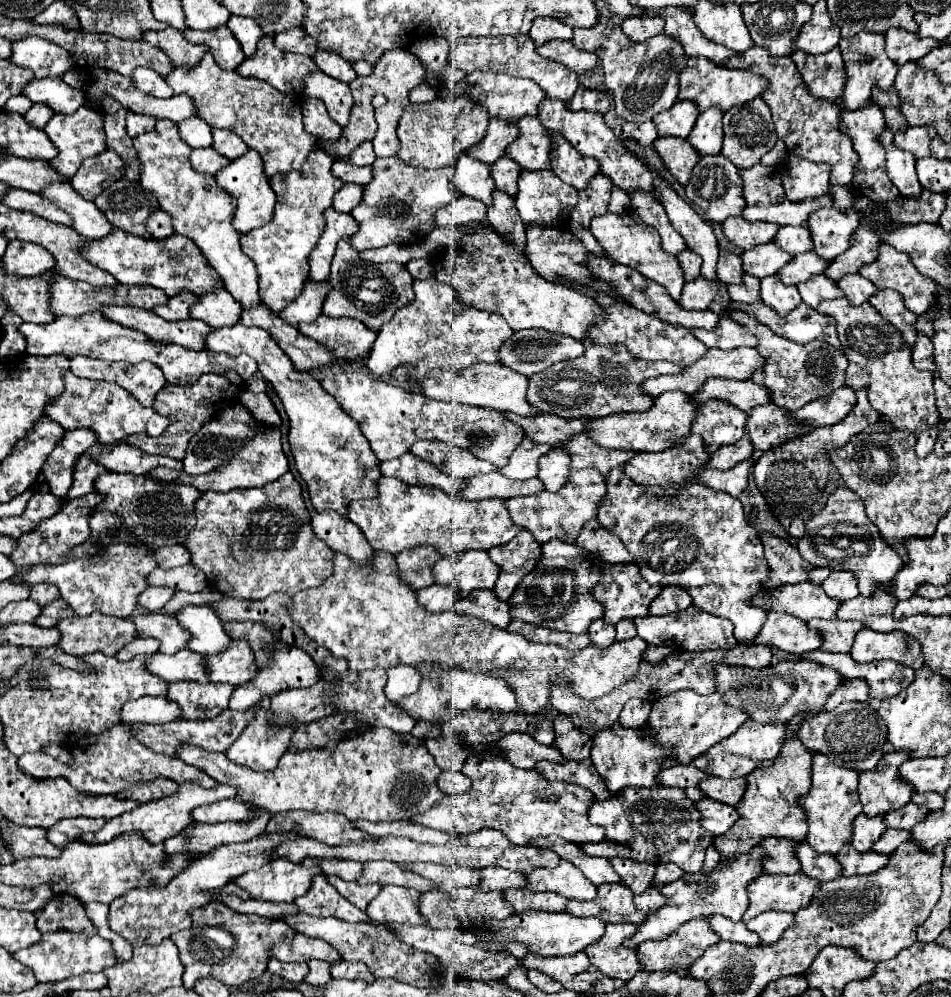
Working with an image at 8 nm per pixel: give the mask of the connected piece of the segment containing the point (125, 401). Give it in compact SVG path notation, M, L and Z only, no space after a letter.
M65 372L65 392L49 404L47 416L59 422L65 430L73 428L89 428L97 432L101 444L115 444L127 436L145 432L149 436L159 436L169 420L157 414L153 408L141 406L127 390L113 382L99 382L99 380L85 380L71 372Z

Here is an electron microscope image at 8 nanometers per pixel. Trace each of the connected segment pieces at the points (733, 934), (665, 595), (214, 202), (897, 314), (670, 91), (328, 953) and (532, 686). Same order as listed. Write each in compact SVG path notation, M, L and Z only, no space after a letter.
M711 916L709 924L721 936L721 940L739 942L745 946L759 946L761 944L761 938L755 932L747 930L747 926L743 922L733 922L725 916Z
M665 586L661 594L649 604L649 612L653 616L665 616L673 612L681 612L691 606L691 596L681 586Z
M159 120L153 132L135 138L135 148L143 166L139 182L145 190L153 192L159 198L161 210L169 212L173 220L173 230L181 236L191 238L199 246L207 262L223 278L225 290L229 290L243 308L253 308L253 304L259 304L261 298L257 294L257 268L253 260L243 254L239 244L241 234L231 224L237 202L215 182L215 176L201 174L191 168L191 148L181 140L177 124L169 120Z
M879 290L875 296L869 298L869 304L873 304L875 310L901 332L909 346L915 344L917 330L913 328L913 324L917 322L917 316L905 308L901 294L893 290Z
M595 24L593 28L577 28L573 44L581 50L597 54L605 72L605 90L611 90L613 110L627 122L651 120L657 112L669 110L677 102L679 70L685 68L687 54L679 40L659 34L645 42L629 40L621 26Z
M295 934L291 944L279 944L273 948L273 958L281 962L309 962L309 960L325 960L337 962L341 960L339 952L329 946L321 938L311 938L305 934Z
M377 552L371 566L357 566L345 554L335 554L333 564L335 564L333 574L321 586L317 586L315 590L301 590L299 594L293 596L291 618L319 646L327 648L337 658L349 660L349 670L355 670L355 672L371 670L379 666L389 668L397 664L417 666L423 660L463 668L469 672L483 672L483 674L491 674L499 670L501 676L509 682L509 686L515 690L517 702L523 706L523 712L537 714L549 702L549 690L557 678L565 678L573 686L573 692L579 698L585 698L585 700L601 698L637 674L641 656L647 648L645 640L635 636L633 640L615 642L605 650L587 646L581 652L565 652L565 648L557 648L553 644L537 644L537 642L525 640L525 636L521 634L491 628L491 624L485 624L483 620L477 620L473 616L459 616L459 614L453 616L453 610L435 612L435 614L425 612L425 608L417 604L417 592L413 592L413 588L409 588L407 584L401 584L397 576L395 556L389 556L387 552Z

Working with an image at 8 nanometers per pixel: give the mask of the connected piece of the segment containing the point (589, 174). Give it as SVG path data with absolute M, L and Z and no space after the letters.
M551 132L553 152L551 152L551 170L567 184L577 190L585 190L589 180L601 172L601 164L589 156L579 154L563 136Z

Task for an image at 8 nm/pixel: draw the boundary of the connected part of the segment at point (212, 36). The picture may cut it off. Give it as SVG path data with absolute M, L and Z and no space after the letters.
M227 26L221 28L213 28L209 32L201 32L201 30L191 30L187 28L183 32L185 40L189 40L191 44L207 44L211 48L213 58L217 60L217 64L221 68L227 70L235 70L243 60L245 54L237 42L237 38L233 36L233 32L229 32Z

